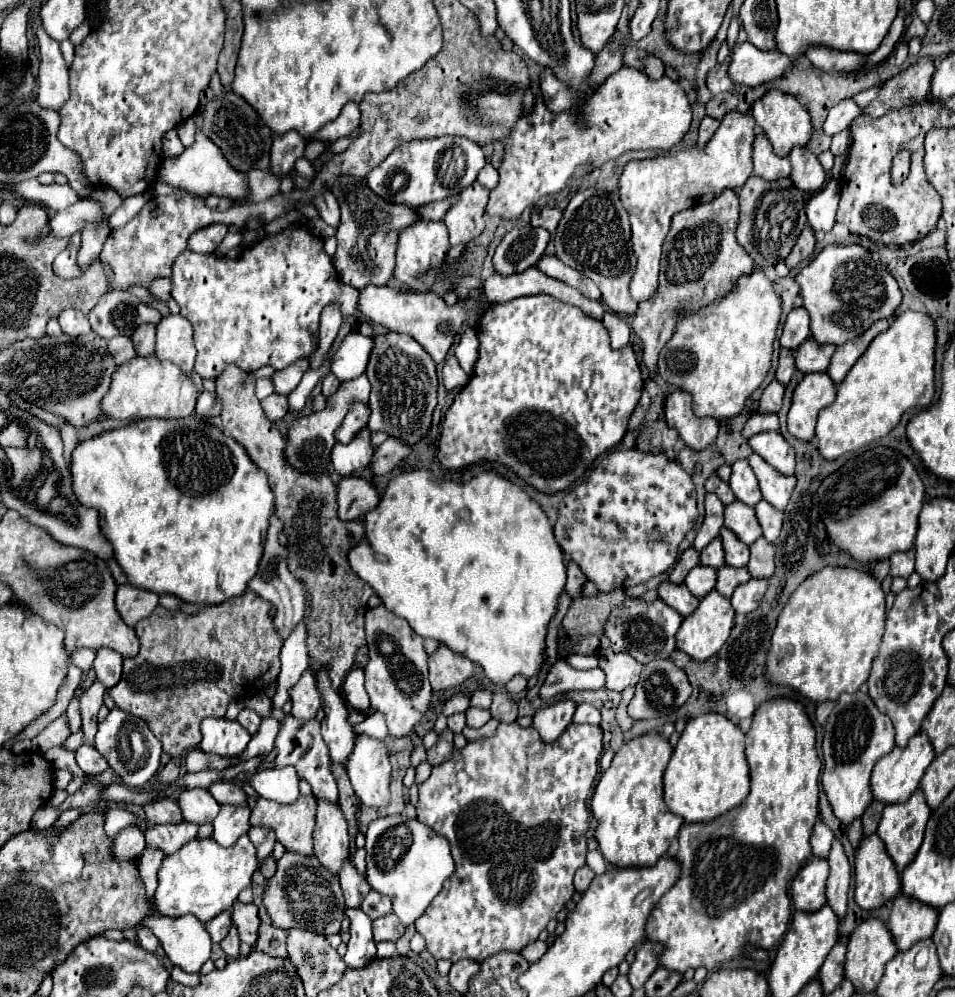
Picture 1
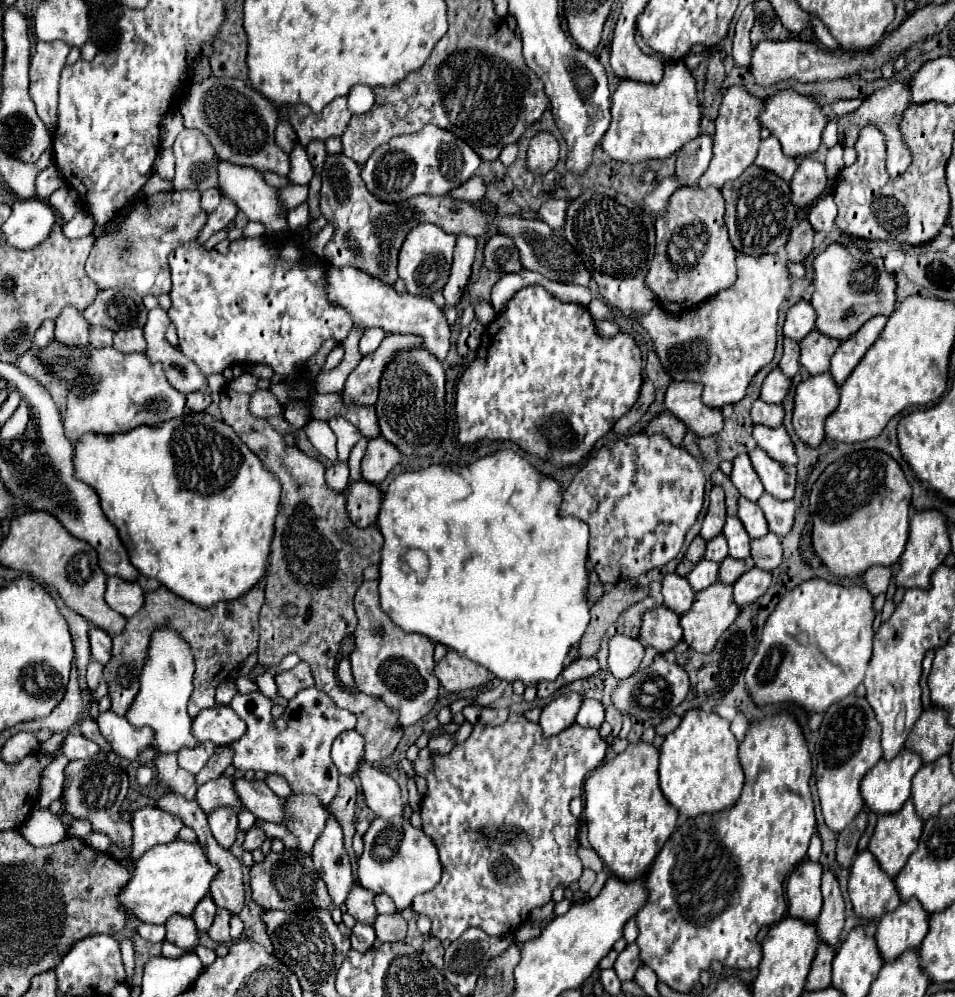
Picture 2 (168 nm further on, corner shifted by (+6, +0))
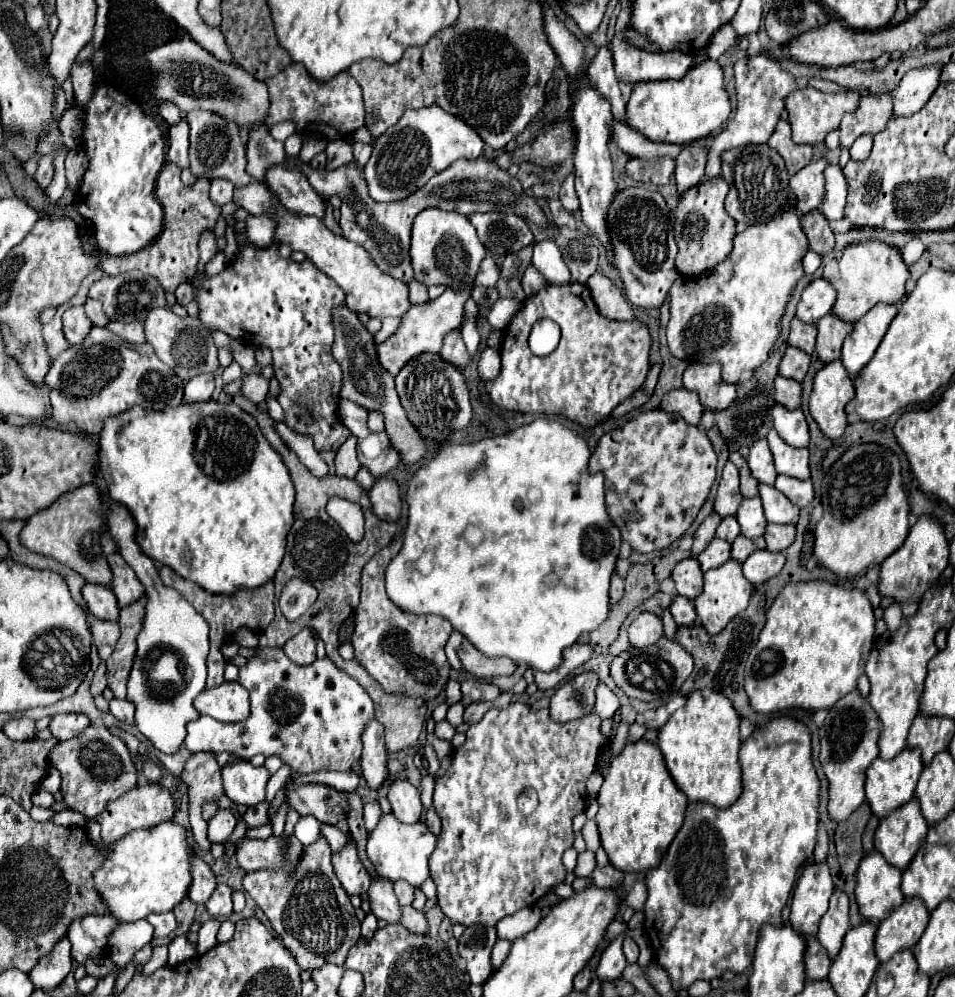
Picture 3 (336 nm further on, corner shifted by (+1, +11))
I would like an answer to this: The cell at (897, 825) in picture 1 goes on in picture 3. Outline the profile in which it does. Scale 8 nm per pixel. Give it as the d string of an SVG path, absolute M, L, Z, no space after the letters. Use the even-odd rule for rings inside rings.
M917 799L891 811L879 821L875 831L875 849L893 867L903 871L927 835L927 821L921 815Z

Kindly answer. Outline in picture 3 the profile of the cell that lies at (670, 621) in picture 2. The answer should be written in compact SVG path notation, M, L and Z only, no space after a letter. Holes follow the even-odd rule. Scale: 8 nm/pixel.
M677 595L669 607L671 615L673 615L673 621L677 623L677 627L687 627L687 625L693 625L697 615L695 615L695 607L689 599Z

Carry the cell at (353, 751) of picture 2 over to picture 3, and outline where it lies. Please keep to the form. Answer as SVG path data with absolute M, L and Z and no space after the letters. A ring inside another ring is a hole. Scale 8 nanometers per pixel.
M369 721L369 725L365 725L365 729L361 731L361 743L363 753L359 763L363 769L363 777L371 789L377 789L387 779L387 749L383 743L383 727L377 721Z

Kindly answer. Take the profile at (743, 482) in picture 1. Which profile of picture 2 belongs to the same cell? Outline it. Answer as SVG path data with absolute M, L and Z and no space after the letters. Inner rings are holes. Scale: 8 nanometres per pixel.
M740 454L734 458L734 470L730 474L730 480L740 490L740 494L752 502L756 502L764 492L764 486L760 482L748 454Z

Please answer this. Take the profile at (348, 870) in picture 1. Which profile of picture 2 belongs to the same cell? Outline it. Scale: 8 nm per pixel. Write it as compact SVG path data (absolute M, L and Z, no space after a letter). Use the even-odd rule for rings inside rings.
M354 884L348 900L346 900L346 908L348 912L358 920L358 922L366 922L366 924L374 924L376 920L376 906L374 906L374 892L366 890L360 884Z

